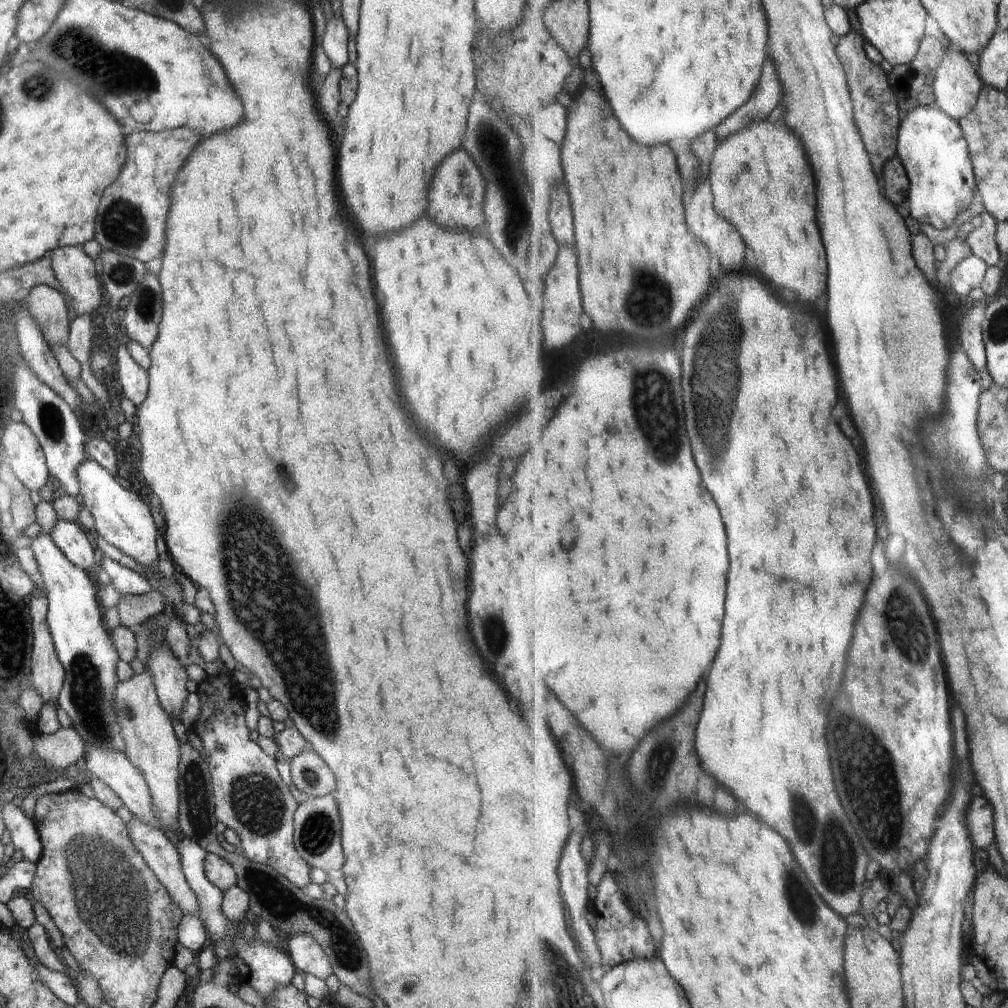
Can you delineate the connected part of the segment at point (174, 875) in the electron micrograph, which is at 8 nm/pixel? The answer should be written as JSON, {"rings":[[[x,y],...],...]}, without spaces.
{"rings":[[[133,815],[125,824],[128,837],[136,851],[143,857],[144,863],[154,872],[160,883],[168,890],[172,900],[181,909],[181,912],[197,916],[197,901],[187,884],[181,868],[181,861],[177,848],[172,844],[172,838],[166,836],[159,827],[144,823],[137,815]]]}

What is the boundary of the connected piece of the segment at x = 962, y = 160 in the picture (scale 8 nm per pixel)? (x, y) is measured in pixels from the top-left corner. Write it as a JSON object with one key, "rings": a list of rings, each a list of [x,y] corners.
{"rings":[[[920,105],[903,117],[899,134],[899,156],[912,178],[912,214],[918,220],[928,220],[926,208],[934,208],[932,200],[960,200],[960,206],[970,206],[976,196],[975,165],[970,144],[960,121],[935,105]]]}

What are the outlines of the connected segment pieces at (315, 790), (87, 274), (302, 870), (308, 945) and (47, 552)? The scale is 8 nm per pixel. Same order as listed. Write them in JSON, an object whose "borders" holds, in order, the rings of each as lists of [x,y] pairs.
{"borders":[[[[310,748],[290,760],[290,774],[292,783],[305,797],[331,795],[336,786],[324,760]]],[[[80,245],[58,246],[48,252],[51,266],[68,296],[64,296],[68,310],[72,306],[78,315],[102,310],[104,290],[92,261]]],[[[232,674],[207,675],[196,693],[200,699],[200,715],[194,722],[192,730],[200,738],[204,752],[208,755],[206,765],[209,769],[213,789],[214,817],[227,829],[234,830],[240,840],[241,852],[248,860],[270,866],[275,872],[284,876],[298,889],[311,884],[311,867],[296,853],[293,846],[293,817],[299,806],[292,797],[289,786],[280,778],[277,762],[264,753],[264,750],[252,741],[250,730],[244,721],[243,686],[236,684]]],[[[307,933],[284,936],[283,949],[299,973],[309,973],[322,980],[333,974],[324,950]]],[[[49,534],[32,538],[29,549],[34,553],[38,573],[42,577],[47,605],[46,625],[51,635],[60,665],[65,671],[65,682],[59,695],[62,707],[72,719],[72,728],[86,746],[125,752],[116,721],[113,697],[120,680],[116,666],[120,658],[103,626],[104,609],[98,600],[99,589],[93,577],[73,566],[56,547]]]]}

